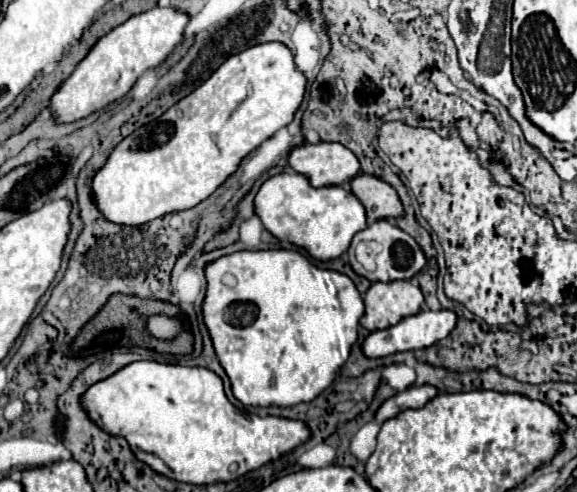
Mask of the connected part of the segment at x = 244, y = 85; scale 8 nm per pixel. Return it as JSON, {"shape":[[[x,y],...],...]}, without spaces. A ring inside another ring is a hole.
{"shape":[[[262,43],[232,55],[214,75],[210,75],[210,79],[206,79],[206,83],[172,105],[162,117],[128,135],[110,153],[106,165],[92,179],[98,209],[112,223],[144,225],[166,213],[196,207],[238,171],[238,165],[248,153],[294,119],[294,113],[304,99],[306,83],[304,73],[294,63],[292,51],[284,43]]]}

